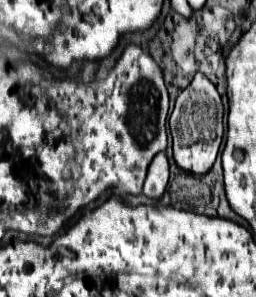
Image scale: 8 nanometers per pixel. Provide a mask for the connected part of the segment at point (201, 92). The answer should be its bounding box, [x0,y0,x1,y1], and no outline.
[170,73,224,175]

